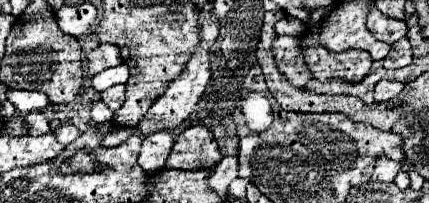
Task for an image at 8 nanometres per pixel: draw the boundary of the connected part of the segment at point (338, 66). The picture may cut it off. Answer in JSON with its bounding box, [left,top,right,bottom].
[303,33,373,83]

